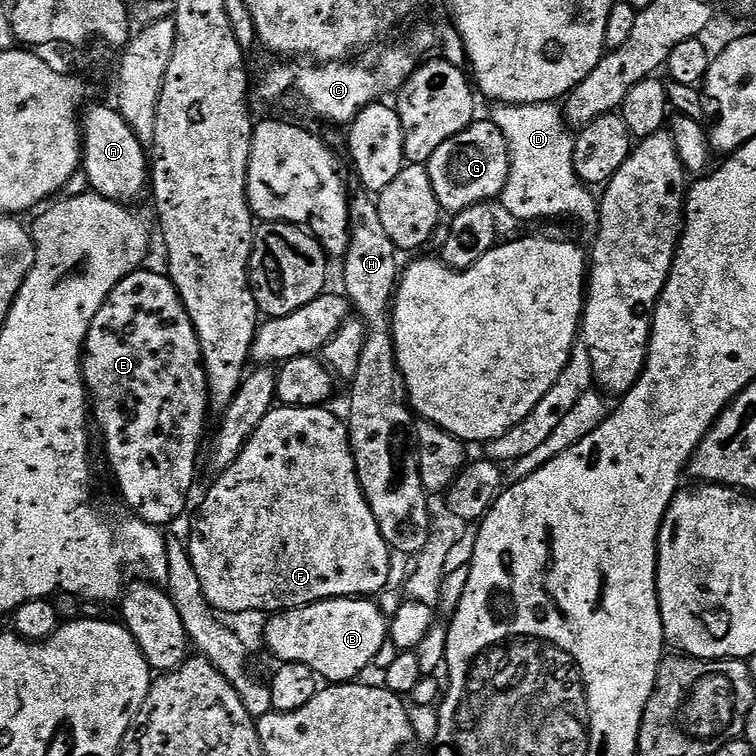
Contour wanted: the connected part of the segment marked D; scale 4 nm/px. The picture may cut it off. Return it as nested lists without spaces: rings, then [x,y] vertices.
[[[557,103],[540,104],[496,104],[490,113],[492,123],[498,126],[507,144],[507,154],[510,158],[510,172],[506,184],[498,197],[499,204],[516,220],[530,222],[558,216],[578,218],[586,226],[588,235],[595,235],[600,226],[599,199],[587,185],[578,178],[574,170],[573,146],[575,139],[564,119],[563,109]]]

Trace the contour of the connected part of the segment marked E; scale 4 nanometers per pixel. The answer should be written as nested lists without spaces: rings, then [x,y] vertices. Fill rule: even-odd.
[[[141,270],[132,272],[106,298],[102,310],[94,314],[94,322],[90,322],[90,330],[86,334],[84,355],[82,357],[82,371],[84,386],[90,397],[90,412],[100,423],[100,432],[104,435],[104,448],[108,451],[108,464],[116,475],[116,484],[120,487],[120,496],[128,503],[128,508],[137,520],[144,520],[153,524],[155,528],[163,529],[175,522],[188,507],[188,491],[196,480],[196,455],[200,452],[200,439],[204,436],[204,419],[210,416],[210,401],[208,399],[208,379],[205,378],[204,364],[200,360],[200,347],[194,326],[190,322],[190,314],[186,314],[186,306],[178,294],[178,290],[163,271],[148,272]]]

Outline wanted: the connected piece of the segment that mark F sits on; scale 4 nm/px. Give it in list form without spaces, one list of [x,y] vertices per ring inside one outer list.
[[[287,406],[273,407],[272,411],[262,418],[258,430],[250,434],[246,446],[234,458],[229,468],[223,469],[220,476],[208,488],[200,509],[195,509],[192,526],[186,545],[190,562],[201,582],[202,594],[206,602],[217,613],[222,612],[264,612],[275,614],[286,612],[289,608],[301,608],[307,604],[317,604],[319,600],[337,600],[338,598],[372,598],[388,584],[388,575],[392,572],[393,553],[388,543],[382,538],[382,530],[378,530],[378,522],[374,522],[374,514],[364,497],[362,486],[358,482],[356,463],[352,447],[348,441],[348,425],[331,412],[331,407],[317,406],[315,408],[290,408]]]

